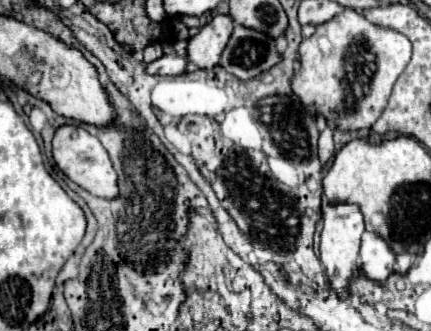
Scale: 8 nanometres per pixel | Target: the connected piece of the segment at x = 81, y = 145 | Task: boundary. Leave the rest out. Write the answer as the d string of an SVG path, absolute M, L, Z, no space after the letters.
M62 126L54 132L52 138L52 156L56 166L78 186L82 186L84 190L88 190L94 196L100 198L116 198L118 196L118 182L116 182L116 172L114 166L110 162L108 152L104 150L104 146L100 144L98 138L94 138L92 134L88 134L84 128L80 126Z

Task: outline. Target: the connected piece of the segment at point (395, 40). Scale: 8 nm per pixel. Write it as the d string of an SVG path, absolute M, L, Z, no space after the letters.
M344 8L332 20L316 26L314 36L302 40L298 52L300 66L290 80L294 94L306 112L322 114L330 128L350 132L370 128L382 116L396 78L410 62L412 44L404 34L378 28L362 14Z

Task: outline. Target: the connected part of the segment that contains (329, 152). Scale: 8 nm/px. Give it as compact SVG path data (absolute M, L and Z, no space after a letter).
M326 128L326 130L320 134L320 140L318 140L318 158L320 158L320 164L324 166L332 156L334 156L332 130L330 130L330 128Z

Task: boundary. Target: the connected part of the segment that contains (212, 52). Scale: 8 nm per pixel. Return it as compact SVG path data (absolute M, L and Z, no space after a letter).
M214 16L214 20L200 28L196 36L188 38L186 60L202 70L214 68L220 62L220 54L232 34L232 26L234 22L230 16Z

